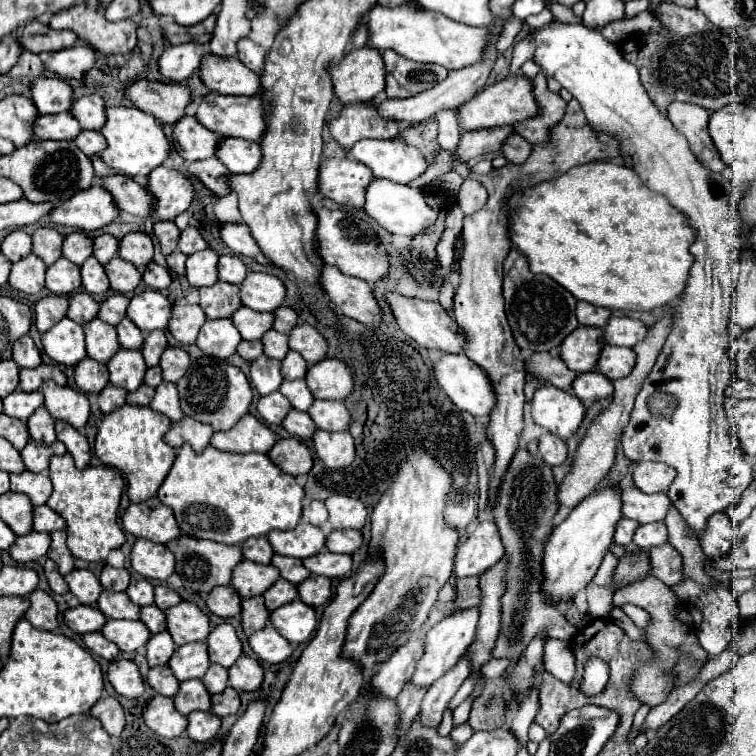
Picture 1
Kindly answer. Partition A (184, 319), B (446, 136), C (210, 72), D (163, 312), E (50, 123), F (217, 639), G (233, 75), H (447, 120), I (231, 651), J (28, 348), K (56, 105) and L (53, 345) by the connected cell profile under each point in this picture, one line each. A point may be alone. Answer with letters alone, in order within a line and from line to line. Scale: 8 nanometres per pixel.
A
B H
C G
D
E
F I
J
K
L

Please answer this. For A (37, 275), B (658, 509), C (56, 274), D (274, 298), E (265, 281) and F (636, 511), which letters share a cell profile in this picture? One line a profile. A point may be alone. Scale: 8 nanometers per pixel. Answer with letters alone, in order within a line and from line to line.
A
B F
C
D E

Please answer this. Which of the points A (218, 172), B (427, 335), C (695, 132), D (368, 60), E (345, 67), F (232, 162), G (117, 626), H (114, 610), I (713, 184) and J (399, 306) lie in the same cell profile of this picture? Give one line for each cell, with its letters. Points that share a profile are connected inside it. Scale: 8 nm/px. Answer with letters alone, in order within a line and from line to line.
A
B J
C
D E
F
G
H
I

